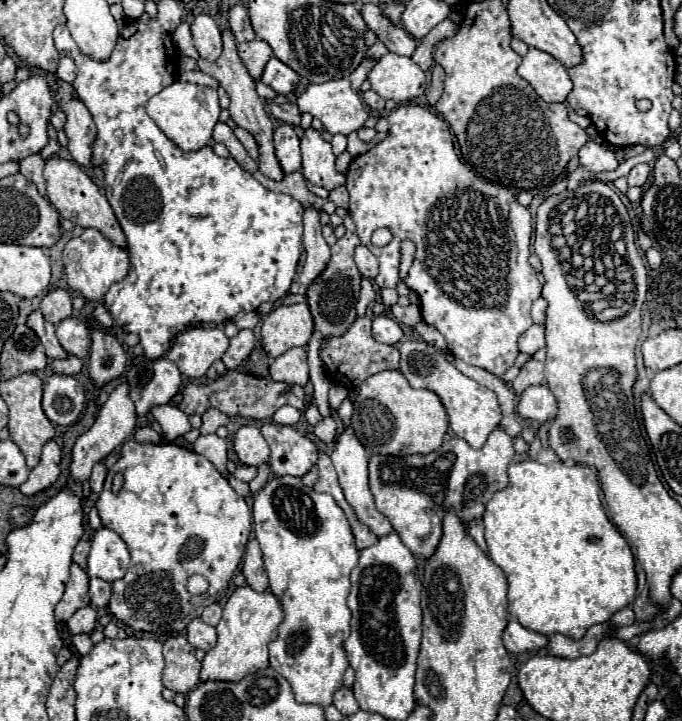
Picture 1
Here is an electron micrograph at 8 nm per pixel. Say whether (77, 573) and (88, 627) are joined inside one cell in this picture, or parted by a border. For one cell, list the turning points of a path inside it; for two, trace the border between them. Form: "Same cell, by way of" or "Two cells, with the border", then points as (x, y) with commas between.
Two cells, with the border (65, 622), (68, 621), (68, 619), (70, 619), (70, 617), (72, 617), (72, 615), (74, 615), (76, 611), (78, 611), (78, 609), (91, 606)

